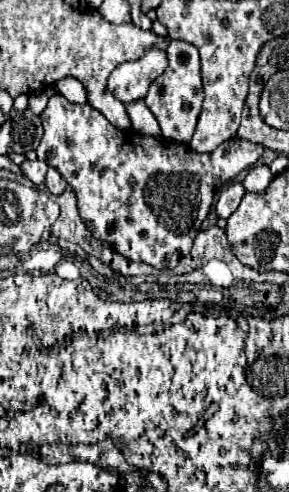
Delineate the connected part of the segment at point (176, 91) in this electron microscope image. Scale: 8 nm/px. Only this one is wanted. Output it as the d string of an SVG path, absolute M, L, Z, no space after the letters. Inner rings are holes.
M172 40L168 46L168 60L170 60L168 68L164 70L162 76L158 76L150 84L150 90L144 102L150 108L150 112L156 116L162 128L162 136L166 140L188 144L194 134L194 126L196 126L198 114L202 110L202 100L204 100L202 80L200 80L200 56L192 44L184 40Z

